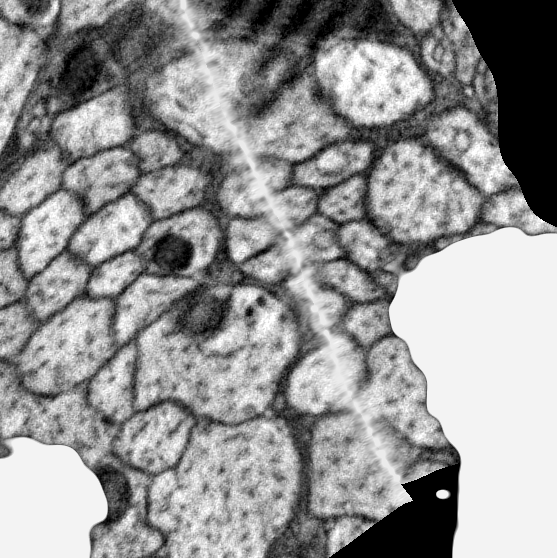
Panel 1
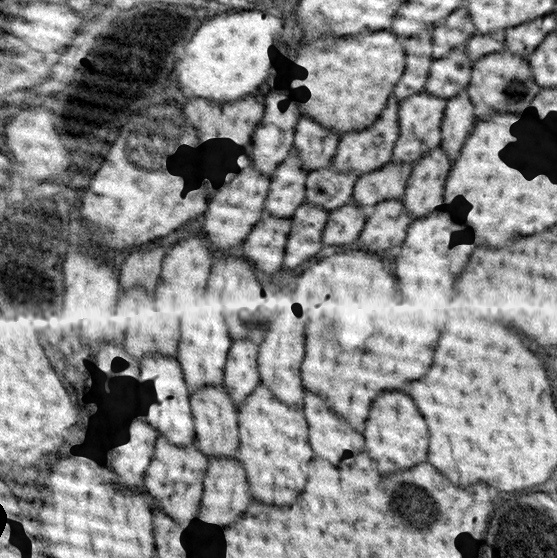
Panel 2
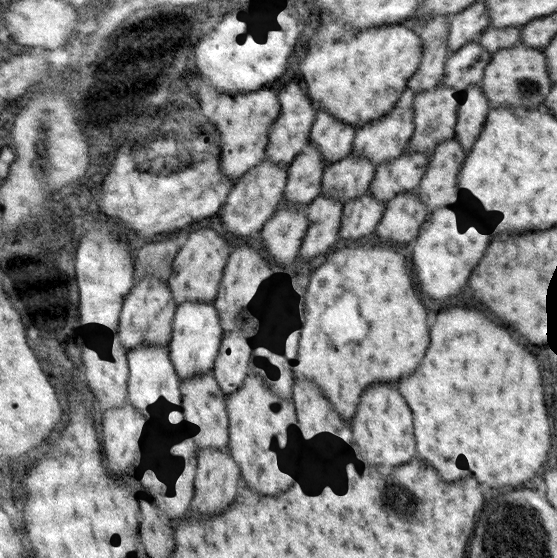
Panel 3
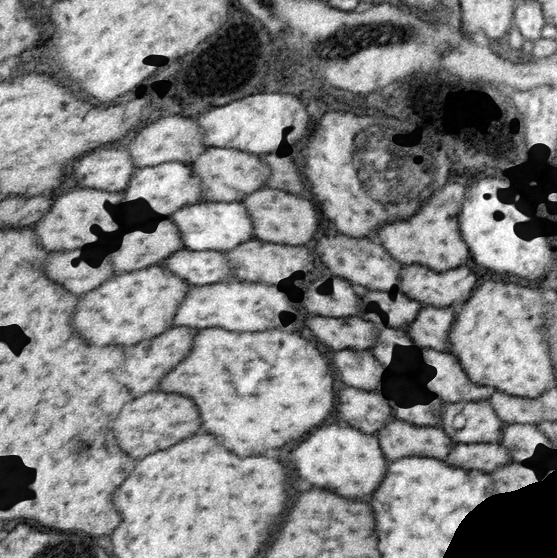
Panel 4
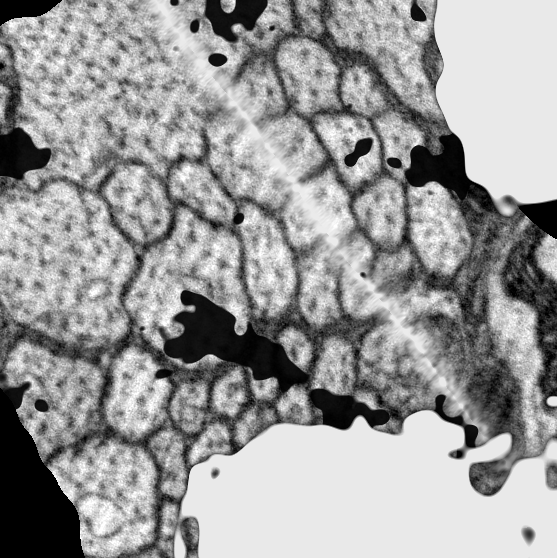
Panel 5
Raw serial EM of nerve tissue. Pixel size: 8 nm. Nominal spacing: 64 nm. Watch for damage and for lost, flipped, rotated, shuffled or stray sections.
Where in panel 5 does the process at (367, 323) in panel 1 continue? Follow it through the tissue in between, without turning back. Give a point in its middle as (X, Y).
(168, 444)

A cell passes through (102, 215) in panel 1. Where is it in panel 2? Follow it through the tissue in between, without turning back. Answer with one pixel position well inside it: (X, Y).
(207, 344)

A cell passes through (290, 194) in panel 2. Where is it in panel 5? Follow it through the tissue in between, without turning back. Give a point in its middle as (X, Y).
(296, 416)

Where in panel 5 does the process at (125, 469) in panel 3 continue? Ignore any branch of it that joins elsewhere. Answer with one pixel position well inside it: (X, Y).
(359, 93)

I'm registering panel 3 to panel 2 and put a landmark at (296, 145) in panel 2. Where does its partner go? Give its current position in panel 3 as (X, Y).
(307, 145)

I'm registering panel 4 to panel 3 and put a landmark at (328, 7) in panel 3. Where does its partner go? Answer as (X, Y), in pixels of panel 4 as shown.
(551, 295)

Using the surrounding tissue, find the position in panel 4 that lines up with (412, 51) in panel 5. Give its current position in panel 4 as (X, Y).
(89, 113)

